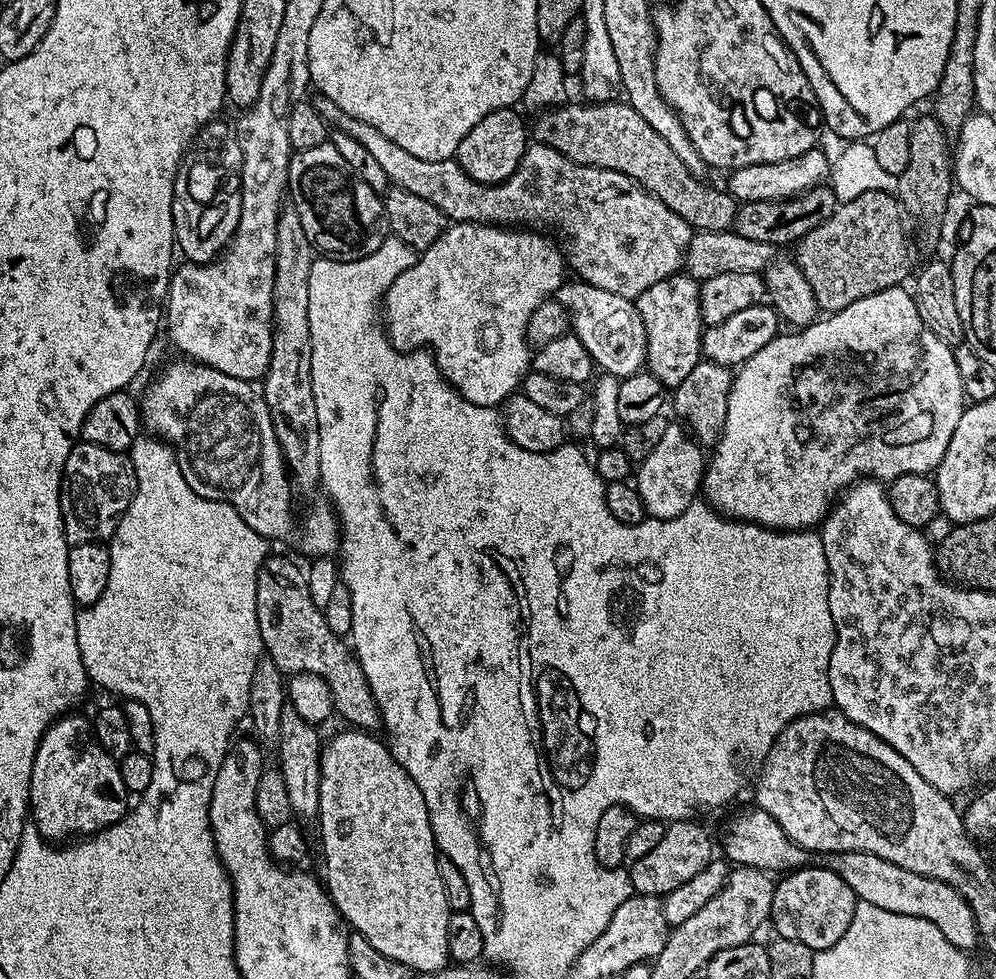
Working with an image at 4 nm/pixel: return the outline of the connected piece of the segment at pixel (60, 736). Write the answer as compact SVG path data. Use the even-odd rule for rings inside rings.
M65 714L49 726L32 767L30 816L36 819L34 826L40 835L49 842L87 838L101 828L117 824L130 808L130 793L123 787L119 763L100 751L99 744L90 739L89 721L76 715Z

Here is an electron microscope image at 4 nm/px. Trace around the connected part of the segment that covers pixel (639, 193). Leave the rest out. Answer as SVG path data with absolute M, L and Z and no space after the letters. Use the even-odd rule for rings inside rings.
M322 95L315 97L314 103L322 118L335 131L350 134L366 149L386 170L389 185L402 190L410 190L410 194L418 194L418 198L426 198L433 206L438 206L449 221L461 224L495 224L497 226L540 226L536 224L553 224L564 231L568 239L566 247L566 264L572 268L577 277L590 286L598 286L598 290L610 290L610 294L622 294L622 298L635 301L637 296L654 286L655 282L675 275L683 265L684 252L689 246L693 229L688 223L674 214L668 206L650 195L645 188L634 183L626 174L618 174L605 168L591 168L575 164L570 158L558 154L545 144L529 143L522 154L522 162L518 162L518 170L510 174L501 184L479 184L455 159L442 162L426 162L426 158L418 158L402 146L390 142L386 134L374 130L370 122L362 122L346 110L334 106L330 98Z

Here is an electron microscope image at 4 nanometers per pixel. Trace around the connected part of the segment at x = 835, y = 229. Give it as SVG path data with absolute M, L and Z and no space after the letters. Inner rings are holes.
M870 190L845 204L837 203L834 214L795 245L794 260L813 287L819 311L831 314L887 288L899 288L908 276L908 236L904 233L902 205L891 192Z

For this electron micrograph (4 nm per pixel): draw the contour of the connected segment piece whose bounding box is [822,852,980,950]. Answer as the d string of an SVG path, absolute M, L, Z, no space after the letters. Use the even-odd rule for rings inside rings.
M830 852L823 857L823 867L834 870L850 890L854 890L857 901L879 906L882 910L890 910L894 914L906 914L914 918L926 918L926 922L934 922L938 930L955 948L971 950L977 947L980 934L976 929L974 914L954 890L954 886L946 886L946 882L938 882L934 878L926 878L922 874L914 874L910 870L902 870L902 866L894 866L894 862L886 862L886 858L878 858L878 854L865 852Z

